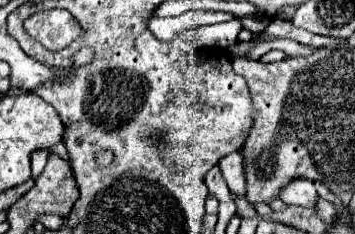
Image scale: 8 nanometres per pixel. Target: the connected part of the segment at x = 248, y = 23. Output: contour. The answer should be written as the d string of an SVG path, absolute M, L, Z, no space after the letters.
M241 17L241 22L243 28L250 30L253 33L262 32L266 29L270 20L268 18L249 18L249 17Z

